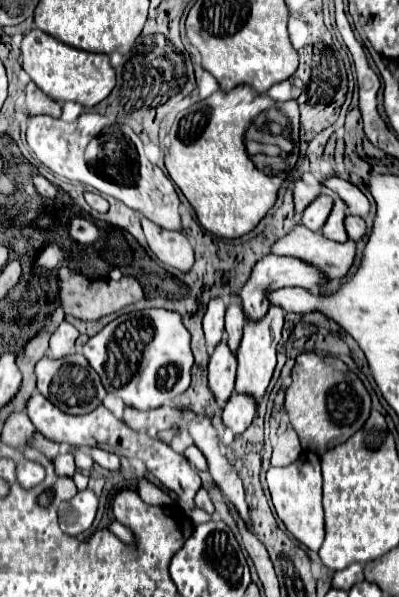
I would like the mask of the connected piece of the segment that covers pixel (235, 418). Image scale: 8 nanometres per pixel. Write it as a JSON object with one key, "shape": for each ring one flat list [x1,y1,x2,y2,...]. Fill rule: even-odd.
{"shape":[[234,393,224,407,222,421,226,427,234,431,234,435,240,435,250,427,254,415,256,415,256,401,252,399,252,395]]}

